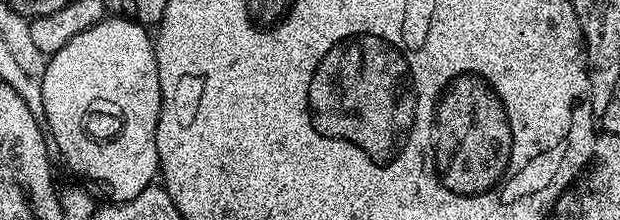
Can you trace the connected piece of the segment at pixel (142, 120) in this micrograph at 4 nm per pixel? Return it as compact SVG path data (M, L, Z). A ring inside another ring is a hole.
M104 18L101 23L77 34L73 42L61 46L61 50L47 61L42 117L46 131L53 141L54 151L63 155L64 162L80 176L76 176L80 181L86 182L87 191L99 202L124 204L137 198L141 190L152 187L157 180L157 118L161 114L161 82L157 74L155 46L147 32L144 25L134 20Z

